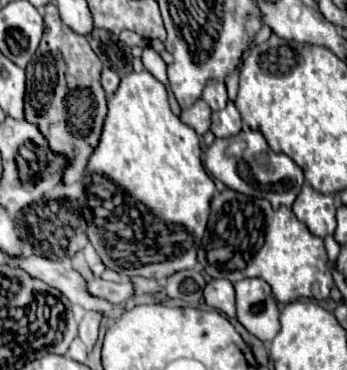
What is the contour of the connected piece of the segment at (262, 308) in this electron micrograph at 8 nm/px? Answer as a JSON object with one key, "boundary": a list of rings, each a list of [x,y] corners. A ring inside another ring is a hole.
{"boundary":[[[245,278],[235,284],[237,320],[249,334],[267,342],[273,340],[279,326],[279,308],[271,286],[261,278]]]}

